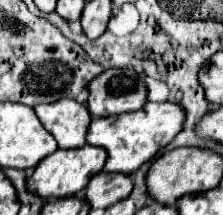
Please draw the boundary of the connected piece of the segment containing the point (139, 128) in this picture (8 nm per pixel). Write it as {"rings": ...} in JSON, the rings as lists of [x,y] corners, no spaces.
{"rings":[[[147,103],[139,111],[123,113],[123,115],[111,115],[93,119],[87,133],[87,143],[95,147],[103,147],[107,151],[107,163],[103,167],[105,173],[133,173],[143,163],[155,157],[157,151],[161,151],[165,145],[173,141],[173,137],[181,131],[185,119],[185,111],[175,103]]]}

